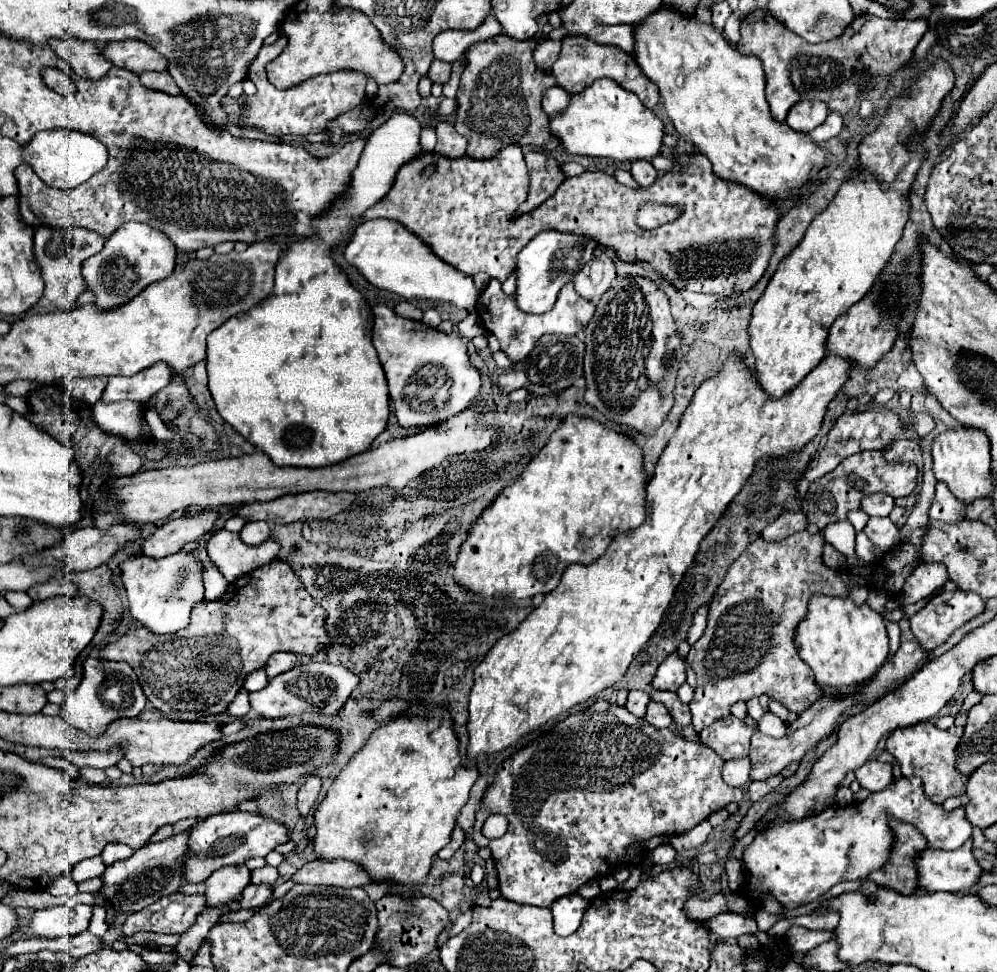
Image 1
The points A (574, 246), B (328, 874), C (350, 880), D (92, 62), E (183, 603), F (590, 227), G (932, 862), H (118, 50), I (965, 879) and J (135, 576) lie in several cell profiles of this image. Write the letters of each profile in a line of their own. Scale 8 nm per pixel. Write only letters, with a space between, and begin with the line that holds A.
A
B C
D
E J
F
G I
H

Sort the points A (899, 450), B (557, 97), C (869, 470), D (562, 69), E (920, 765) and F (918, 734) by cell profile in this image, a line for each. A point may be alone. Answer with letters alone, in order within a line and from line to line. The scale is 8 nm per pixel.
A
B
C
D
E F

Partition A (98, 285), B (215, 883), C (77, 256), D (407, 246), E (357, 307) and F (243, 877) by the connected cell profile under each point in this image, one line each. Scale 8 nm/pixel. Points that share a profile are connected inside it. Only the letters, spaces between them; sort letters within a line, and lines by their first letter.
A
B F
C
D
E

